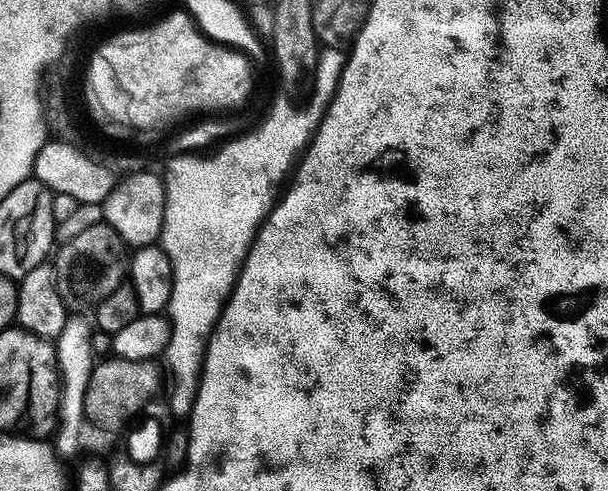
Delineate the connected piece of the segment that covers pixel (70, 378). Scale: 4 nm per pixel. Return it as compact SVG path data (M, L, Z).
M74 315L67 318L64 329L56 340L58 356L58 373L60 390L58 392L58 414L56 430L52 435L52 446L59 456L74 455L82 443L82 427L84 428L84 393L88 389L88 377L92 377L92 369L96 362L96 354L90 344L92 332L91 322L85 316Z

